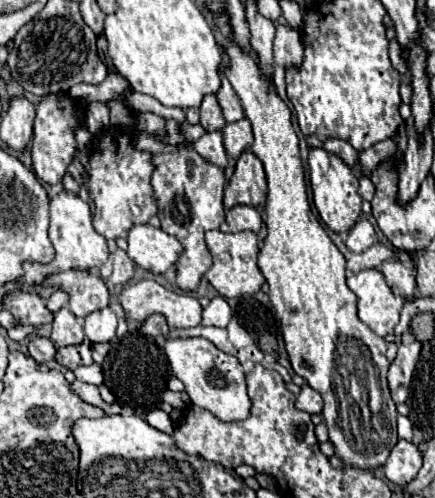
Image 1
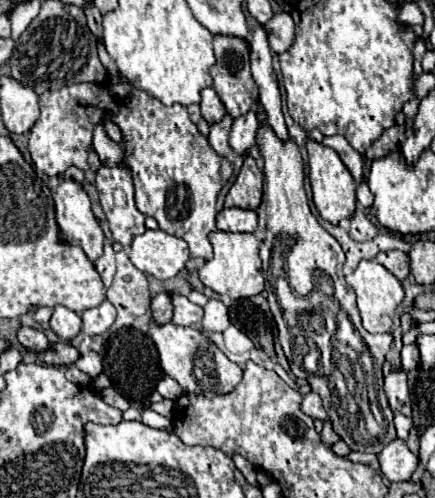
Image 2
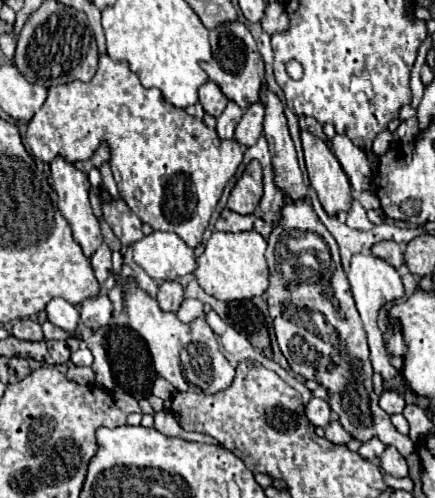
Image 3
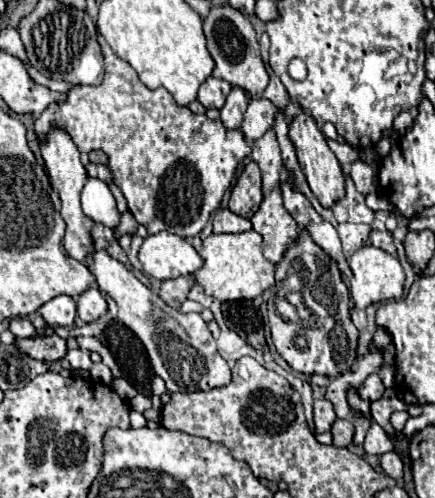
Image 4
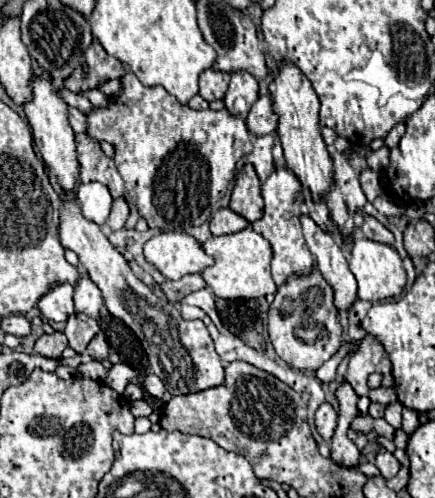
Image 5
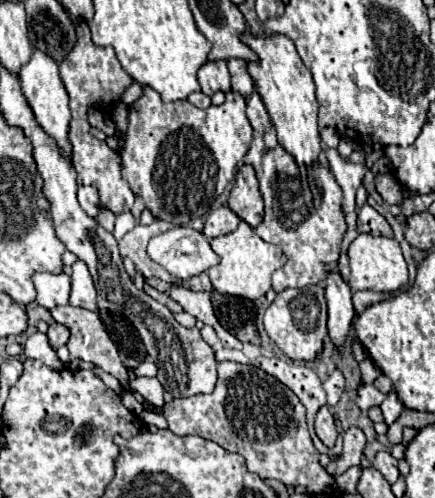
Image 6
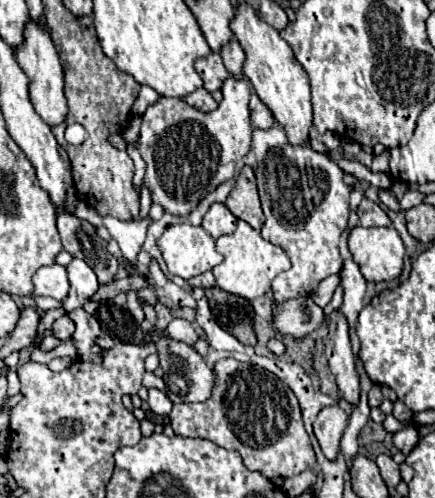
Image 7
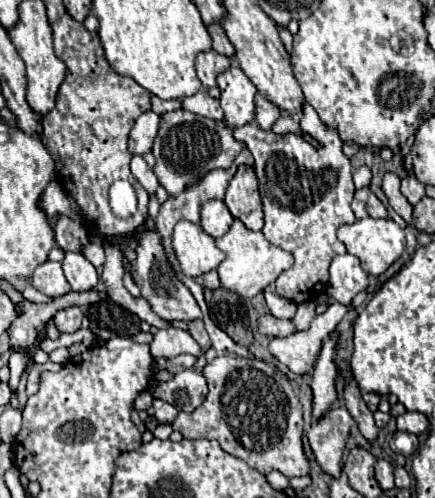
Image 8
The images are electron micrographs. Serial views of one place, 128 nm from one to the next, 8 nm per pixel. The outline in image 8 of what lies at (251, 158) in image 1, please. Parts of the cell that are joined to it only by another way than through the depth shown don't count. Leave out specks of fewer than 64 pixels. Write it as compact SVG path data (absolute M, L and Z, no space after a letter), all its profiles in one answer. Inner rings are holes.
M238 166L238 172L234 174L234 178L230 180L230 186L226 190L226 198L224 198L230 214L238 220L242 220L246 224L246 228L250 230L262 230L262 202L260 202L260 194L258 194L258 180L254 174L252 166Z

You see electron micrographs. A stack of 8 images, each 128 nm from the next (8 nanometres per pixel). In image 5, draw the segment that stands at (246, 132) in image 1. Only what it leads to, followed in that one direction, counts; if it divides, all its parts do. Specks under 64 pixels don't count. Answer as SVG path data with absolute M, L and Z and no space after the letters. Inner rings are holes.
M260 96L254 106L250 108L250 114L246 118L246 126L250 130L250 134L254 136L264 136L264 134L272 134L278 126L278 114L272 108L272 98L270 96Z

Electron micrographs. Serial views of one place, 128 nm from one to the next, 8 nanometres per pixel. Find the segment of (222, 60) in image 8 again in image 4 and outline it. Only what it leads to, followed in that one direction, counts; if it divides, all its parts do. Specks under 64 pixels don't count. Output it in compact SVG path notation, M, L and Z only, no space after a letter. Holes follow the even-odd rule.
M210 76L198 90L198 102L204 108L218 108L220 110L226 102L226 96L230 94L230 90L232 90L232 86L228 82Z

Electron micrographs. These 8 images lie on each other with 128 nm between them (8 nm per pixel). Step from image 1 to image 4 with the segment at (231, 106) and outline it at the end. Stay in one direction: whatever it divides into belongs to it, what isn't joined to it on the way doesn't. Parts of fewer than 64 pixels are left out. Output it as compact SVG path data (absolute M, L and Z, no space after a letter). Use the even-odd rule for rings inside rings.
M230 6L212 8L204 20L204 34L208 40L208 52L216 64L212 76L226 80L230 86L242 88L250 98L262 94L268 86L268 72L260 58L260 46L250 20Z

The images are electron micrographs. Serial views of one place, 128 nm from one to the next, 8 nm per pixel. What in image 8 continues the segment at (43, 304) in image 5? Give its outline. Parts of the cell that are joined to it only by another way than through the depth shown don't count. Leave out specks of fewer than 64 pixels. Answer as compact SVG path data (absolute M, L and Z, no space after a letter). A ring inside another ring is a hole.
M50 260L40 264L34 270L32 286L50 298L58 298L58 296L64 296L66 292L70 292L68 280L64 278L64 272L62 272L62 264L50 262Z

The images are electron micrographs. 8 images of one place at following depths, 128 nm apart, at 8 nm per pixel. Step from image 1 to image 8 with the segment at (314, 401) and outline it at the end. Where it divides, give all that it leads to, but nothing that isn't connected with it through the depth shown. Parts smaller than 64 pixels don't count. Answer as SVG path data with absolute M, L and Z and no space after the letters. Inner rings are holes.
M340 406L326 412L310 428L308 440L322 472L330 476L340 476L340 460L342 460L342 452L348 442L352 426L354 426L352 416L344 406Z

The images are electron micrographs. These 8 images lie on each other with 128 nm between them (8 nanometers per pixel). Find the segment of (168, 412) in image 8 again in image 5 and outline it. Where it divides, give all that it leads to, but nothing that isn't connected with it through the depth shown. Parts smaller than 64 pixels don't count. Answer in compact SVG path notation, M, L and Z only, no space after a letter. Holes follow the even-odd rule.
M84 362L76 368L82 376L86 378L92 378L92 380L104 380L106 378L106 368L100 364L100 362ZM152 372L144 378L144 388L146 388L154 398L162 398L162 394L164 394L164 384L162 384L162 380L160 380L156 374L152 374Z

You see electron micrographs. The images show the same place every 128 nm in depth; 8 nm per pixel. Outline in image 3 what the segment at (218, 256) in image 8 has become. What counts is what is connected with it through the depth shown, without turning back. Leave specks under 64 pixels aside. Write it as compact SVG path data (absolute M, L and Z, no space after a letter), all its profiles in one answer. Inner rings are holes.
M152 232L132 244L134 262L154 280L176 280L196 270L196 256L174 232Z

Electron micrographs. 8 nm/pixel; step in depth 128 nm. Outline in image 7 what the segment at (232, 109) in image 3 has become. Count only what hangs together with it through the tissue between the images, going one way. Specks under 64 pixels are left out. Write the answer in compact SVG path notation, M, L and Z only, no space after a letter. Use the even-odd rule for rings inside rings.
M236 40L228 42L228 44L222 48L220 56L224 58L224 66L226 66L226 70L228 70L236 80L242 80L242 78L244 78L244 74L242 74L244 50L240 48L240 44L238 44Z

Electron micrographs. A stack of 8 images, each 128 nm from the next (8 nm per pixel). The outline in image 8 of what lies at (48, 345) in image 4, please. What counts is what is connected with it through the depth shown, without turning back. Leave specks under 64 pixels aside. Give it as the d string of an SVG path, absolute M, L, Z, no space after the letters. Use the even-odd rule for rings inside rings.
M78 306L64 308L52 320L60 332L76 332L80 328L80 322L82 322L82 312Z

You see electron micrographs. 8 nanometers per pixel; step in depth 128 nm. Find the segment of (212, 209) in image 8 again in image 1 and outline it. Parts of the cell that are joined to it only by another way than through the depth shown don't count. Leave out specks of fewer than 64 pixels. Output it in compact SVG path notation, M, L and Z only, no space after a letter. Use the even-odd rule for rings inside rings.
M234 206L226 212L226 220L220 226L222 232L242 232L252 230L258 232L262 226L262 218L254 206Z

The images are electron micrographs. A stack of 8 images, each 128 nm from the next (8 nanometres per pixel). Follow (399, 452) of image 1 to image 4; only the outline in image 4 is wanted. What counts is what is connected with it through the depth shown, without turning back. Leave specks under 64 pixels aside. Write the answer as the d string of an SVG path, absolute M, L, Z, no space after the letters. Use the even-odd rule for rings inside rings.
M386 452L380 456L380 466L384 468L384 472L394 478L394 480L400 480L402 478L402 460L396 452Z

